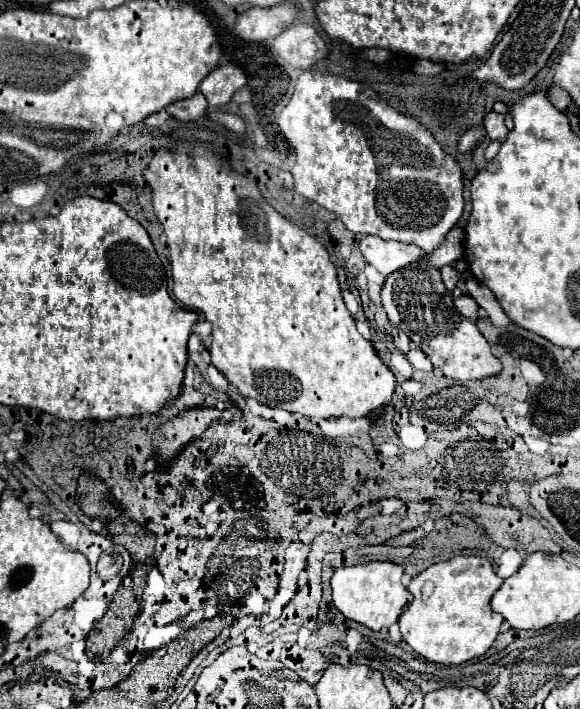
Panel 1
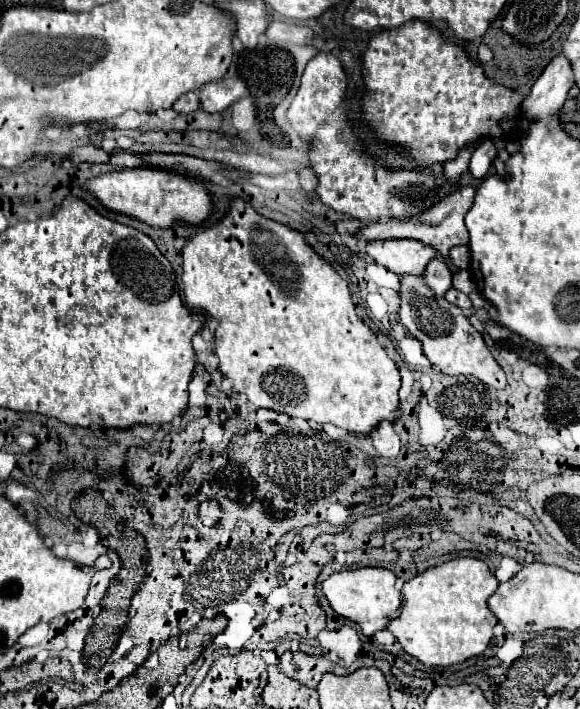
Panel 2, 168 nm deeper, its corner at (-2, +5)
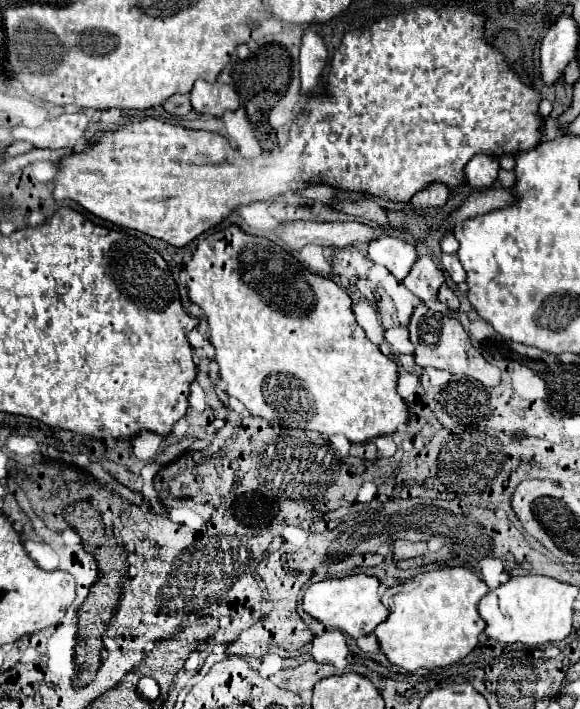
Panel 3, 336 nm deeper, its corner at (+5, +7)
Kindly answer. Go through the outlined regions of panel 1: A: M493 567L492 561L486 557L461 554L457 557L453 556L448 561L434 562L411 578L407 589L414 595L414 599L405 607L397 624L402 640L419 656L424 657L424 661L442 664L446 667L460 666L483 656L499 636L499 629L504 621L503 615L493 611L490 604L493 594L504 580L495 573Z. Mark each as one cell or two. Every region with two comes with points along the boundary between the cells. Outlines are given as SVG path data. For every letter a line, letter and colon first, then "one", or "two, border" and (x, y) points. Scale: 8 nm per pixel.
A: one

